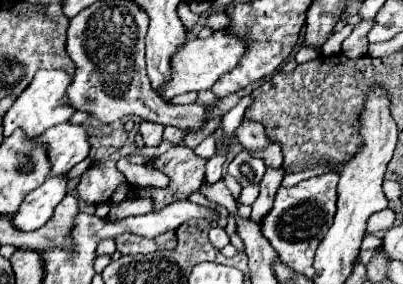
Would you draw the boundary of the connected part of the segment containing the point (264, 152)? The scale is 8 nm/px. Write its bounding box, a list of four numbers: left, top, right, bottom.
[250,144,282,168]

